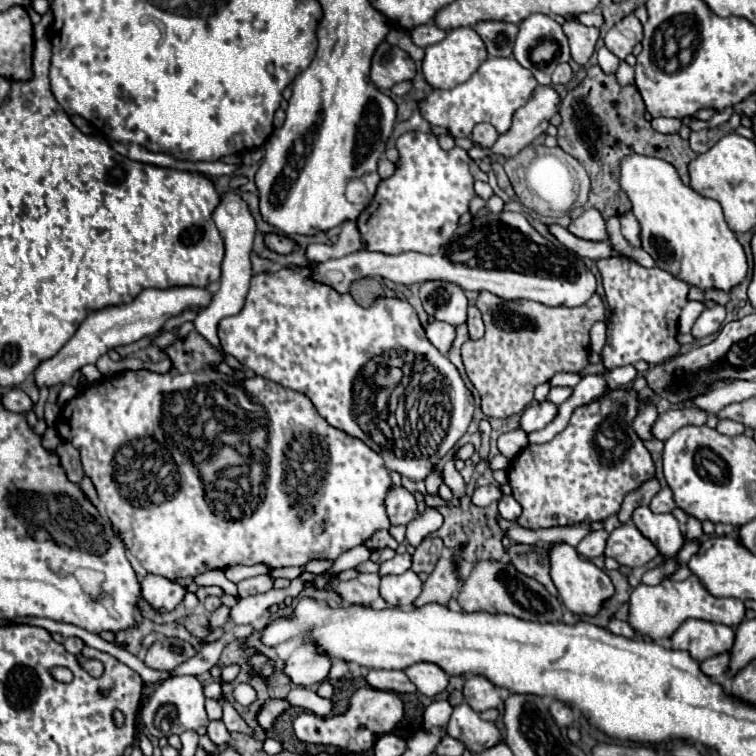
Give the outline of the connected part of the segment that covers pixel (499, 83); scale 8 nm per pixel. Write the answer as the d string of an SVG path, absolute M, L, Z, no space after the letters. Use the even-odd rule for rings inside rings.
M489 58L467 82L451 90L433 90L419 104L419 110L425 120L429 120L433 126L447 128L455 138L469 136L473 126L479 122L489 122L497 128L497 132L503 134L511 124L513 112L527 104L529 96L533 96L533 88L537 88L537 80L533 80L533 74L517 64L515 58Z

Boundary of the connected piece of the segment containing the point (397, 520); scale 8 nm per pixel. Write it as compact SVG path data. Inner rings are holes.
M391 486L385 496L385 506L391 524L409 524L417 516L417 502L403 486Z

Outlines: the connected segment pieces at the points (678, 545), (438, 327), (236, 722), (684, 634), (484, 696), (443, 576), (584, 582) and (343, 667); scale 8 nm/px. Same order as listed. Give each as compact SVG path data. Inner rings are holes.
M641 506L633 512L633 524L645 538L653 542L653 546L659 550L663 558L659 566L643 574L643 584L659 584L661 580L679 570L677 554L685 544L679 522L673 518L673 514L653 514L647 506Z
M433 320L429 326L427 326L427 338L431 340L431 344L441 352L441 354L447 354L447 350L451 348L453 340L455 340L455 328L451 324L445 324L445 322L437 322Z
M221 694L217 702L223 706L222 721L225 722L225 726L227 726L229 732L251 732L251 728L243 722L243 718L241 718L239 712L231 706L231 702L227 700L225 694Z
M685 620L685 624L681 624L681 628L671 636L673 650L685 650L697 662L729 652L733 642L735 630L731 626L707 620Z
M469 676L463 686L463 696L475 712L481 712L487 708L497 708L501 704L499 690L483 676Z
M453 556L441 558L435 570L429 574L427 582L423 584L423 592L419 594L413 606L421 608L431 602L449 606L457 594L457 588L459 588L459 578L457 578L457 570L453 568Z
M553 544L549 548L551 558L551 578L559 590L559 598L563 600L565 608L577 616L597 616L603 608L603 602L615 596L615 586L611 578L597 568L589 560L581 560L577 550L569 544Z
M345 660L333 662L333 668L331 668L327 680L339 680L339 678L343 678L343 676L349 672L349 666L351 666L351 664L345 664Z

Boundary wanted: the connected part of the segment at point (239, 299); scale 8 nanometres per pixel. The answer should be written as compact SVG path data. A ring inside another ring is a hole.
M227 194L221 198L221 204L215 208L213 212L213 220L223 236L225 243L225 254L221 265L221 278L219 281L219 290L215 292L209 308L205 308L203 312L199 312L199 316L195 318L195 330L213 346L219 346L219 338L217 338L217 324L221 322L221 318L225 316L233 316L243 308L245 296L249 292L249 280L251 280L251 243L253 250L253 241L256 232L256 223L251 218L251 212L247 208L247 204L243 202L241 196L237 194Z

